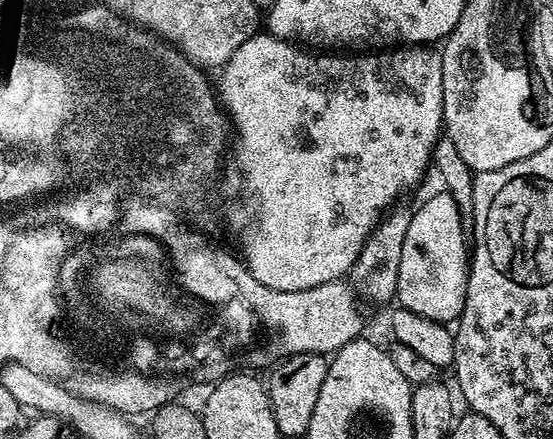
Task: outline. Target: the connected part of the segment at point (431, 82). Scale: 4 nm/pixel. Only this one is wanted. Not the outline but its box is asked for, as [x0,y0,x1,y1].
[215,32,443,292]

